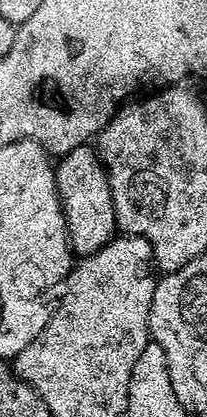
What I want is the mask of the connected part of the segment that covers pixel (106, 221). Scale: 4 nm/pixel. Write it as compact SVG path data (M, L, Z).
M91 144L74 147L69 153L63 154L55 162L56 186L60 201L64 204L64 218L68 228L68 242L72 245L73 254L83 259L92 253L97 253L106 243L112 240L117 232L116 216L114 215L114 199L112 188L108 182L108 173L104 170L104 162L100 160L100 154L96 152Z

